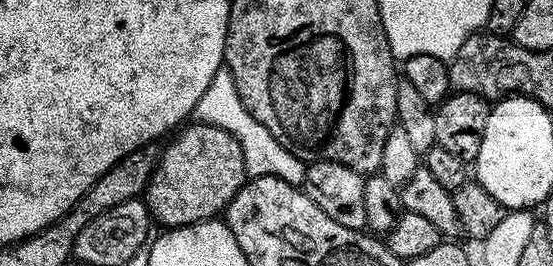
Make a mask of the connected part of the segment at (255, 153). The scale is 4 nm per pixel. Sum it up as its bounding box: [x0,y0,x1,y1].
[194,68,305,187]

